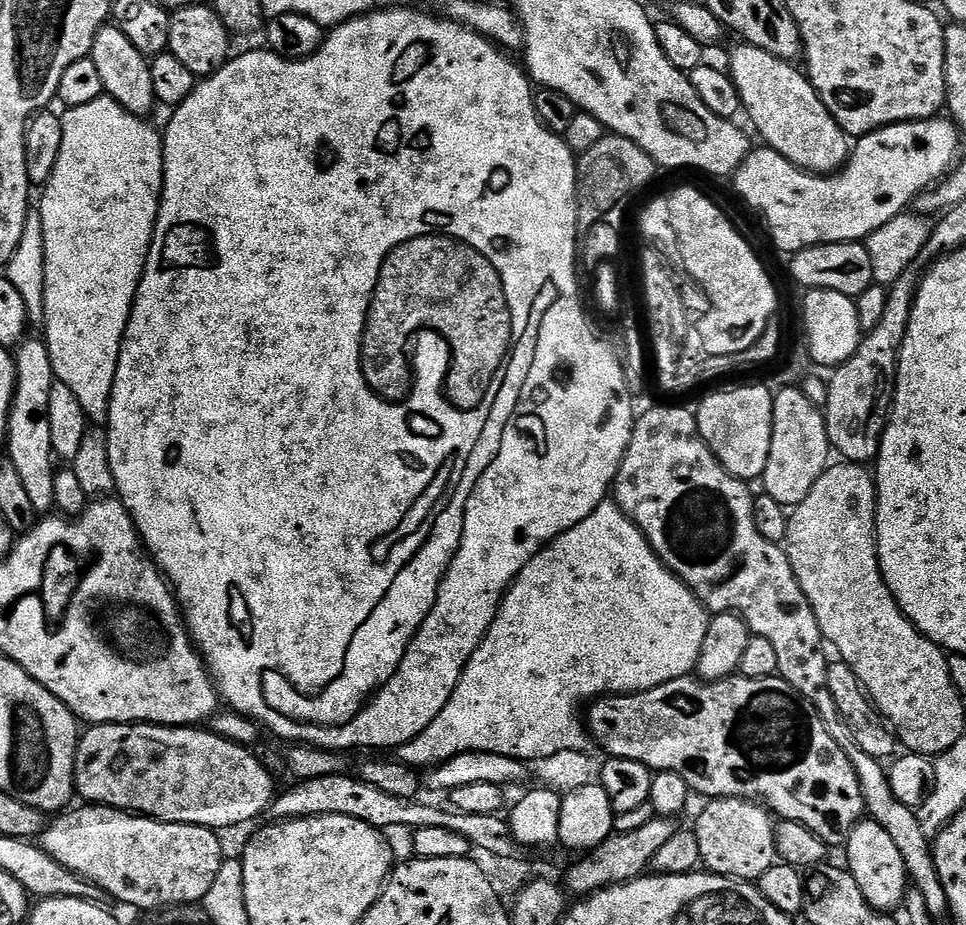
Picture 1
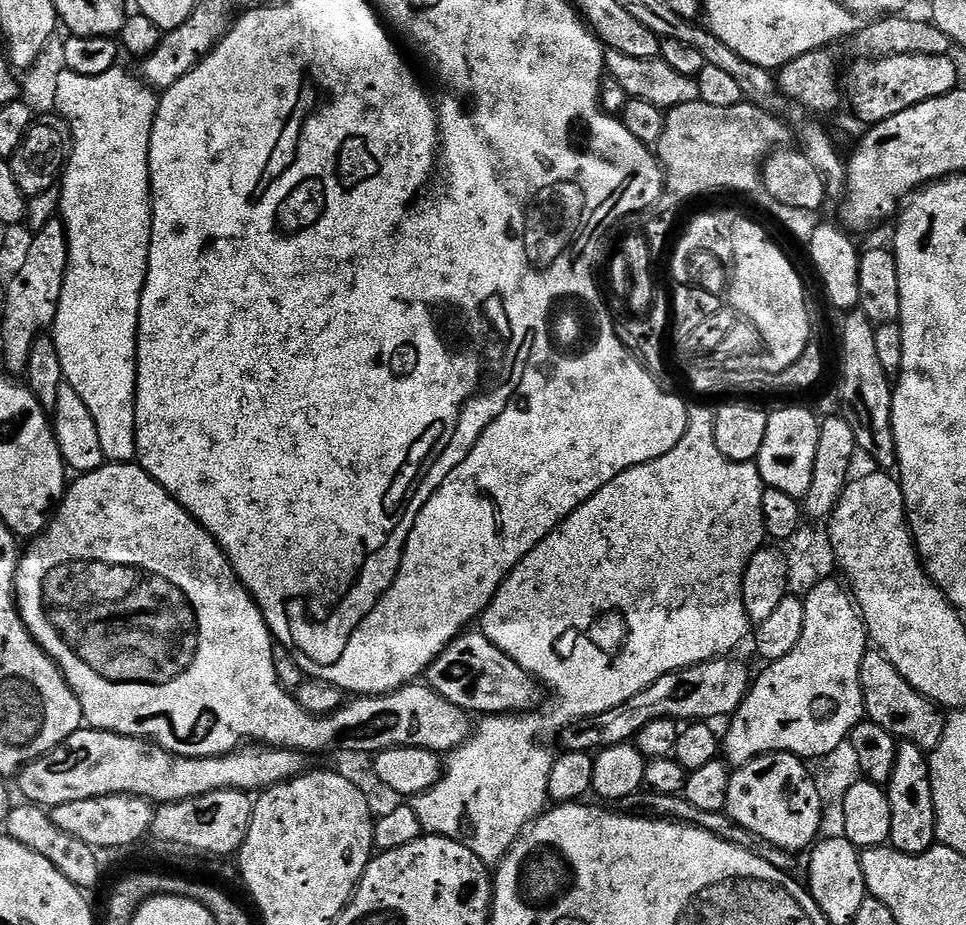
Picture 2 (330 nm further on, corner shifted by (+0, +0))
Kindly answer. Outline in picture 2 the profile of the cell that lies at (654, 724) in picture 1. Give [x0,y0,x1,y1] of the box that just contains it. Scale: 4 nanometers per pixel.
[426,631,544,717]

